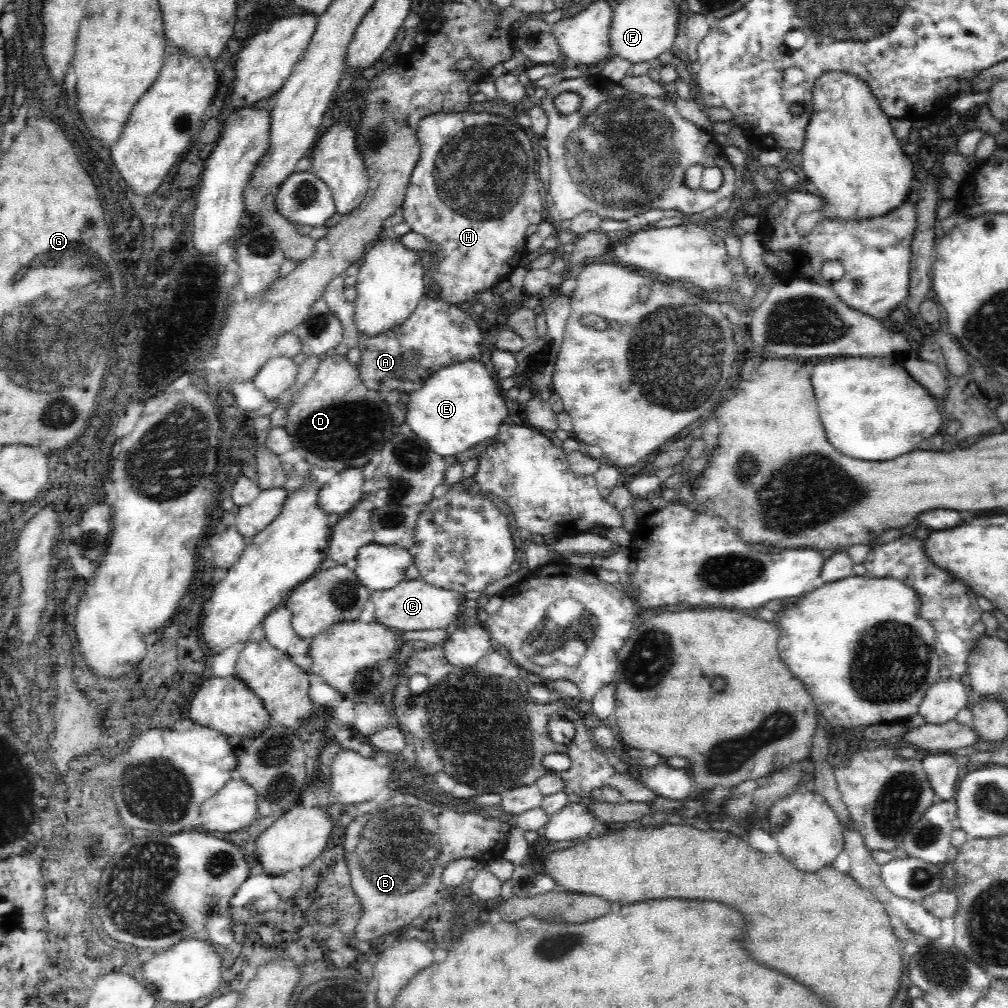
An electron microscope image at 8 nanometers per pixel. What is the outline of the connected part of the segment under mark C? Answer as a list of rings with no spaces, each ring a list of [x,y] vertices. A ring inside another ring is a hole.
[[[420,578],[403,580],[390,590],[376,591],[369,596],[375,608],[378,624],[392,629],[399,635],[406,632],[446,629],[450,624],[460,622],[462,605],[460,594],[430,586]]]

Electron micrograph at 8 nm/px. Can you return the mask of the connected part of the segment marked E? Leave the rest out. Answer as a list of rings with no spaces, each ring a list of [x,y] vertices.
[[[462,361],[438,369],[422,386],[409,394],[406,405],[405,429],[428,442],[432,451],[440,456],[452,456],[464,452],[498,432],[498,426],[508,414],[505,397],[498,381],[481,361]]]

